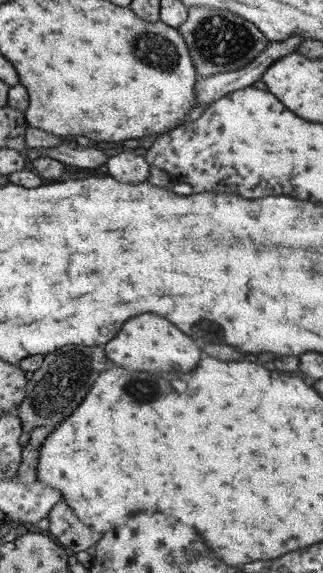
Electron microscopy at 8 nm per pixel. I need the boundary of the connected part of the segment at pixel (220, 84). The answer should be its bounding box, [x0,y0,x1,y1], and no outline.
[196,36,304,104]

